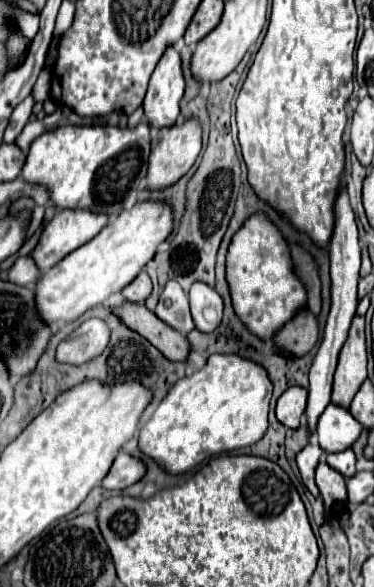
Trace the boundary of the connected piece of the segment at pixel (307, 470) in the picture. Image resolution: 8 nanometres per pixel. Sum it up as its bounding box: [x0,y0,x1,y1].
[297,444,325,484]

